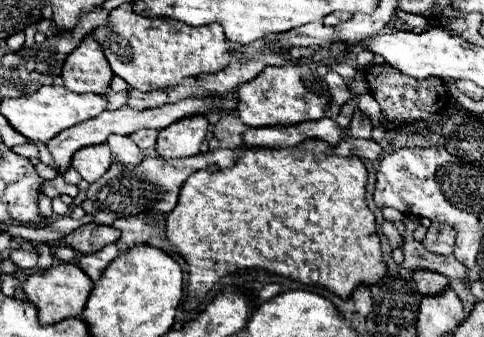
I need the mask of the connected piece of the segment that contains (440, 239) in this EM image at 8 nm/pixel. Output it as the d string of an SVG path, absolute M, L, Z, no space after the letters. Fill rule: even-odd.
M431 224L423 240L423 246L429 252L441 256L449 256L453 252L453 244L455 244L455 230L447 224Z

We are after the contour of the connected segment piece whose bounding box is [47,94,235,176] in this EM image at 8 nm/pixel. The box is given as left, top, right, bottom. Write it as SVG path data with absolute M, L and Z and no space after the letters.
M229 94L229 96L209 96L209 100L199 100L199 98L187 98L187 100L179 100L175 104L165 104L161 108L153 108L153 110L133 110L131 106L121 106L117 110L107 110L107 112L101 112L99 116L95 116L95 120L87 120L87 124L77 124L75 128L67 128L67 132L59 132L59 136L55 136L53 140L47 142L47 148L53 156L53 162L55 162L55 170L59 176L65 174L65 170L69 168L69 162L71 162L71 156L85 148L85 146L95 146L95 144L103 144L107 142L107 138L111 134L121 134L121 136L129 136L137 130L143 130L143 128L149 128L149 130L161 130L169 124L173 124L175 120L181 120L185 116L191 116L191 114L207 114L211 108L215 106L221 106L225 110L233 110L235 108L235 96Z

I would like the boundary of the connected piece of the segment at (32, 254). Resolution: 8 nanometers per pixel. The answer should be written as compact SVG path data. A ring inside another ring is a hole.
M31 248L31 250L13 250L11 252L11 260L27 270L27 268L35 268L37 266L37 258L39 258L39 250L37 248Z

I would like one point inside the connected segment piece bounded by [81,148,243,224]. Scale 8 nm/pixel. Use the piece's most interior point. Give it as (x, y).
(155, 185)

